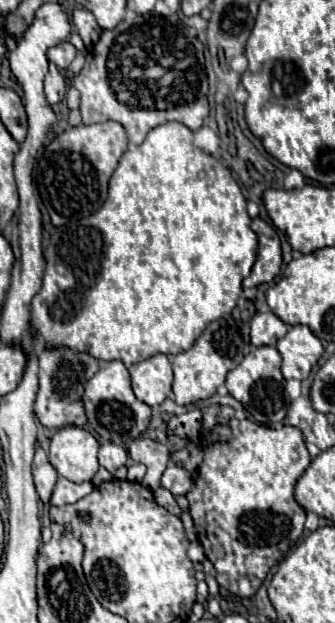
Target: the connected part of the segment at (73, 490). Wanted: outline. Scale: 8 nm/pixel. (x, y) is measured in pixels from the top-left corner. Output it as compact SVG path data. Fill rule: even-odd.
M59 477L55 491L51 495L51 505L67 505L67 503L77 503L79 499L83 499L85 495L89 495L89 491L93 489L93 483L73 483L65 477Z

